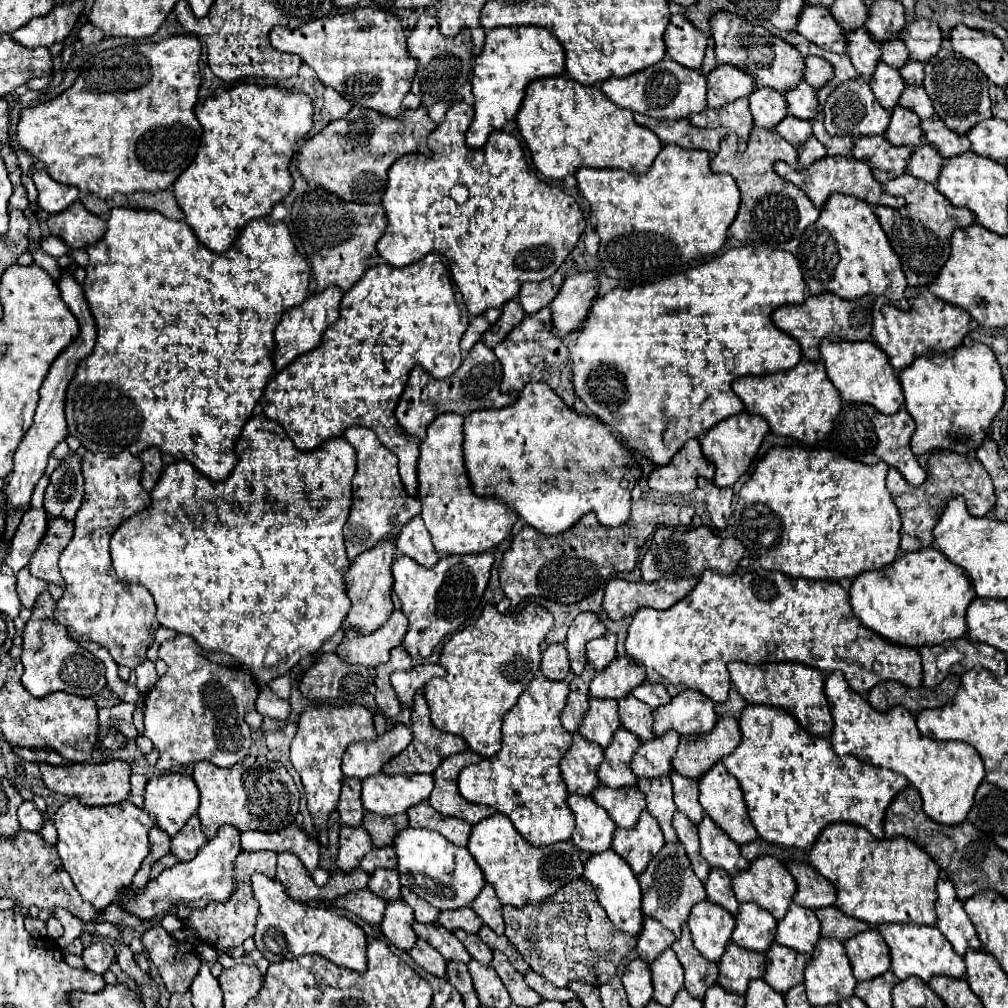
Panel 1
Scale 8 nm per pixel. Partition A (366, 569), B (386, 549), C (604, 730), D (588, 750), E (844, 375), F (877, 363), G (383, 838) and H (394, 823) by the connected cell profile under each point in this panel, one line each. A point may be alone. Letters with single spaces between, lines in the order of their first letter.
A B
C
D
E F
G H

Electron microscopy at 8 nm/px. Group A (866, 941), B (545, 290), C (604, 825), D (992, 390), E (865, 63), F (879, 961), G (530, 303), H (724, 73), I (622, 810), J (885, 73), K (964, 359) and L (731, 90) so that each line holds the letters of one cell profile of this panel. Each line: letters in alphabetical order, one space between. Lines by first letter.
A F
B G
C
D K
E
H L
I
J

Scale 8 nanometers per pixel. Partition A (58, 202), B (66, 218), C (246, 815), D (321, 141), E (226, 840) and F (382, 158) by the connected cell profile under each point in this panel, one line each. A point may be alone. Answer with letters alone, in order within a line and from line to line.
A
B
C
D F
E

